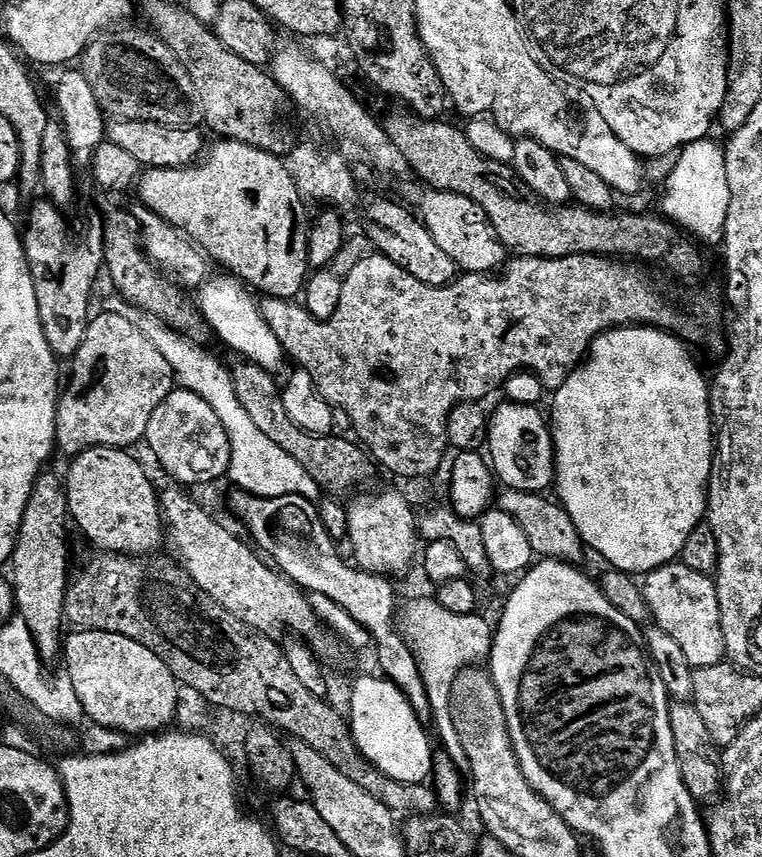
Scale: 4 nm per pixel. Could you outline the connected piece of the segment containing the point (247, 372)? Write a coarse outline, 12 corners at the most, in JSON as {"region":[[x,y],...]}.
{"region":[[244,362],[234,393],[261,432],[342,496],[374,466],[359,443],[291,421],[273,373]]}

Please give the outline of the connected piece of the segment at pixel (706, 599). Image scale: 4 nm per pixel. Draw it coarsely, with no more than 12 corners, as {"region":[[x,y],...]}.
{"region":[[673,562],[638,585],[693,669],[725,659],[711,575]]}

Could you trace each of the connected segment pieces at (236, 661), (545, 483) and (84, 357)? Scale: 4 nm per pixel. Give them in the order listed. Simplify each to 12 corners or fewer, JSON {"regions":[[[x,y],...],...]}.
{"regions":[[[91,553],[63,619],[140,642],[213,709],[318,750],[393,813],[434,788],[364,758],[271,635],[161,554]],[[530,404],[487,421],[490,468],[505,489],[543,493],[550,428]],[[132,316],[91,317],[56,398],[56,448],[131,449],[164,399]]]}

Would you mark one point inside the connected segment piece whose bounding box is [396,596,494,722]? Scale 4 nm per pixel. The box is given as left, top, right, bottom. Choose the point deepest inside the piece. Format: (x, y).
(437, 637)

